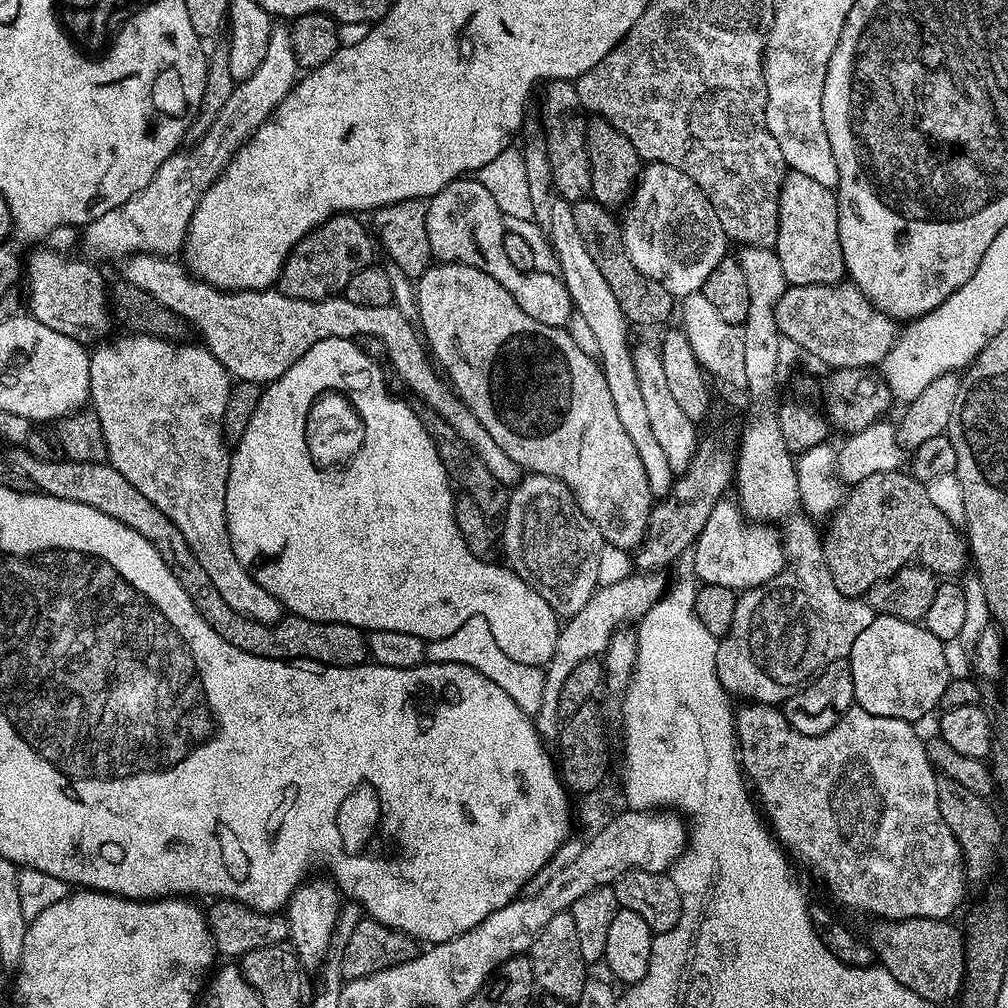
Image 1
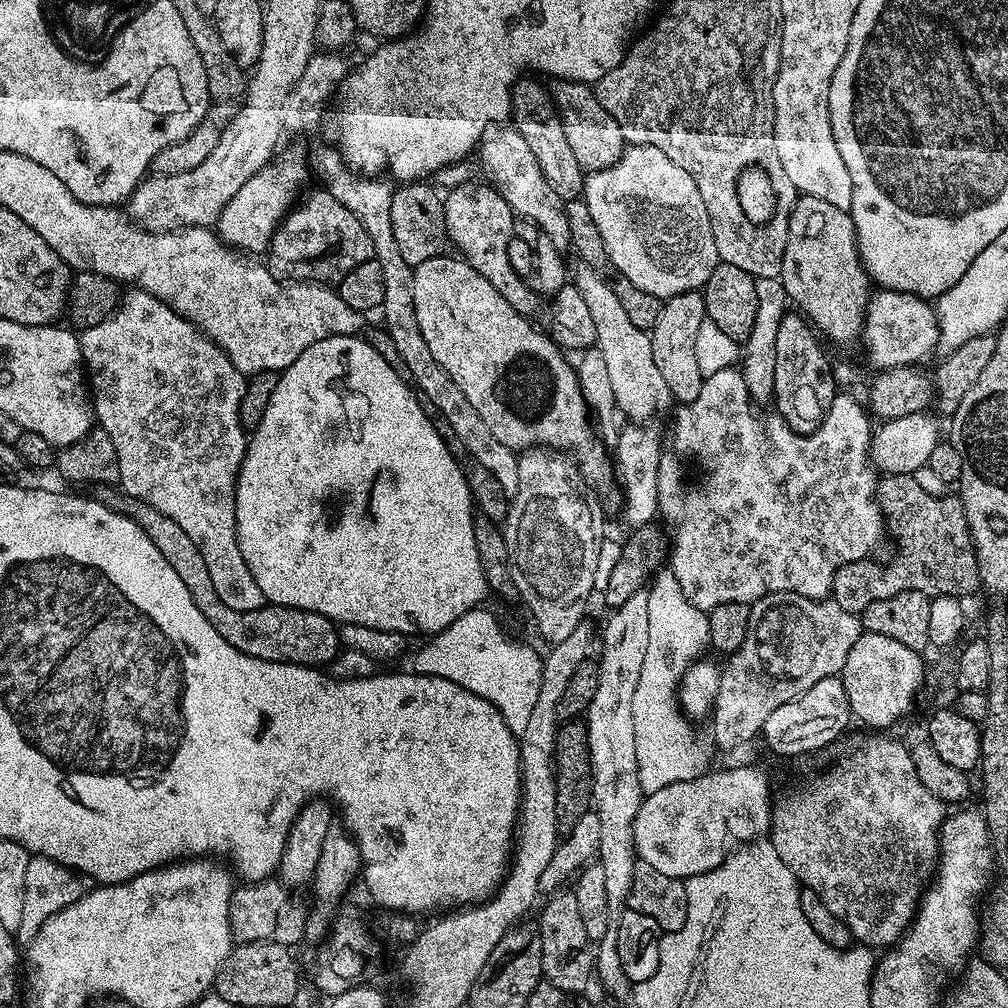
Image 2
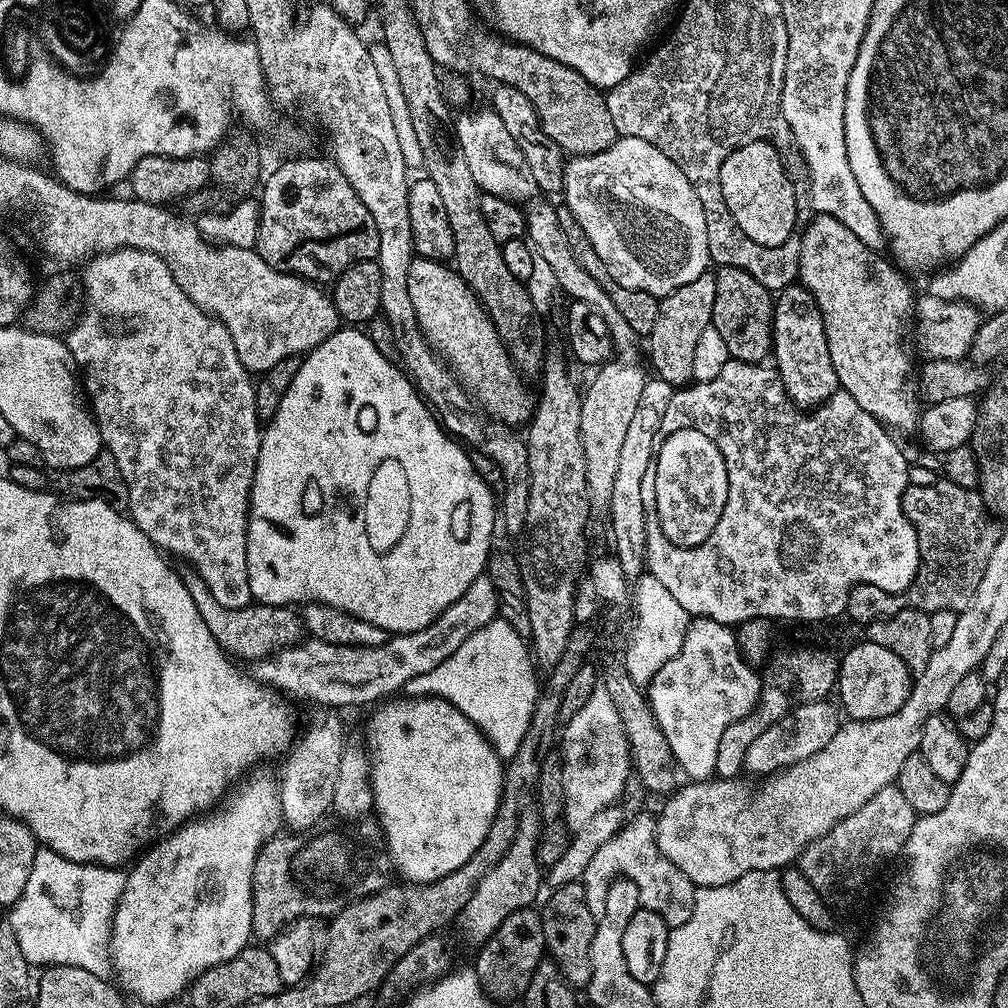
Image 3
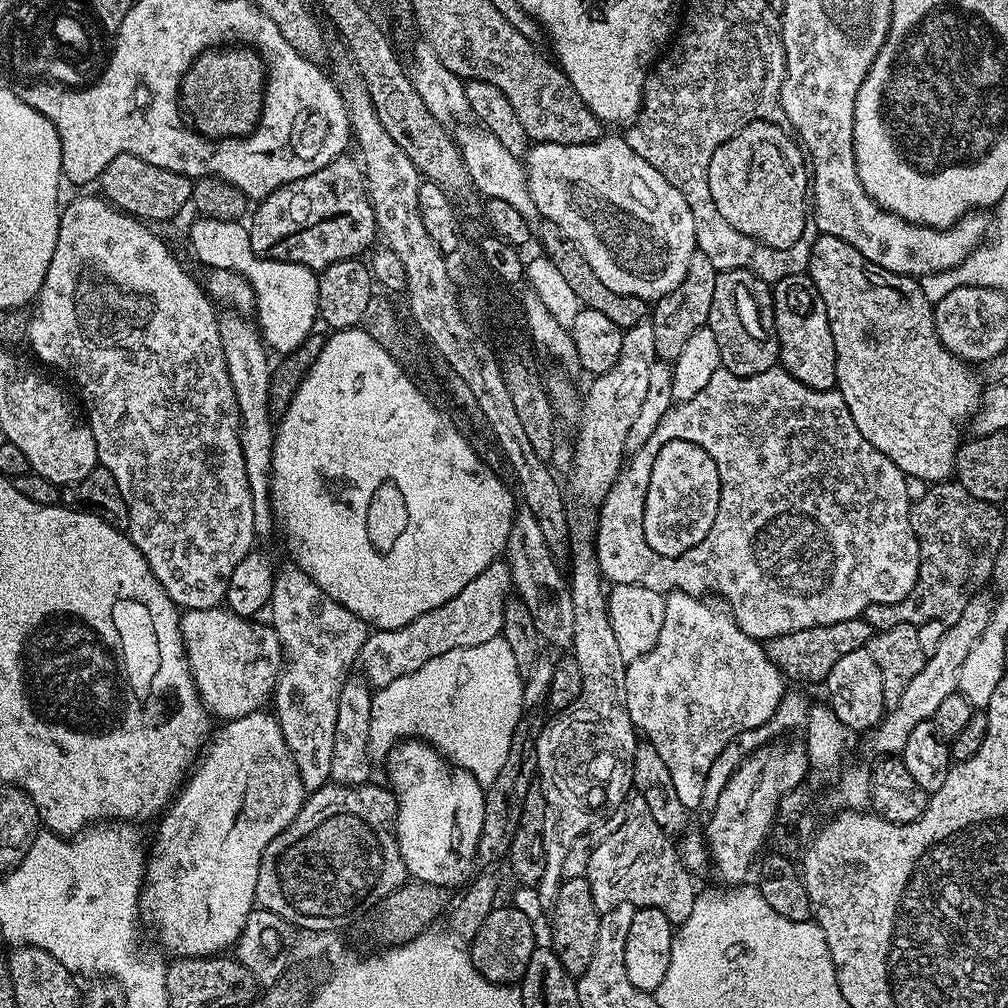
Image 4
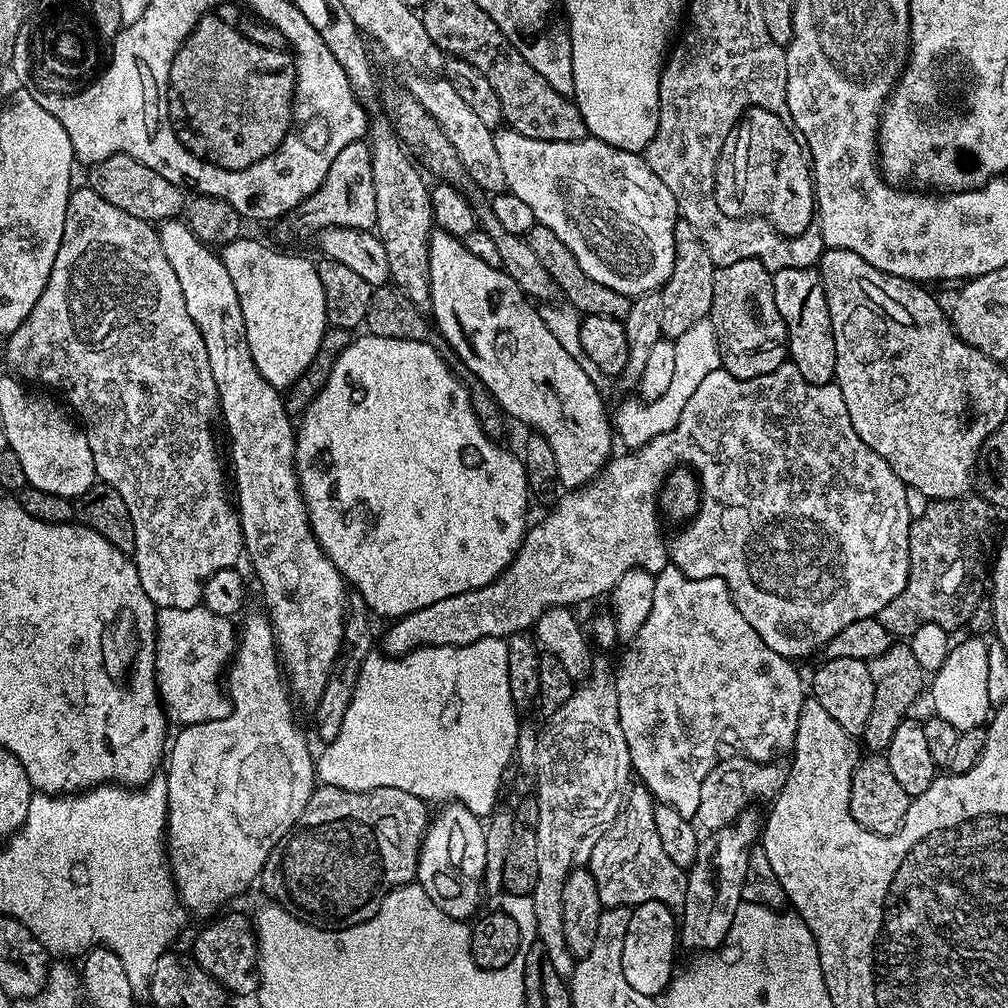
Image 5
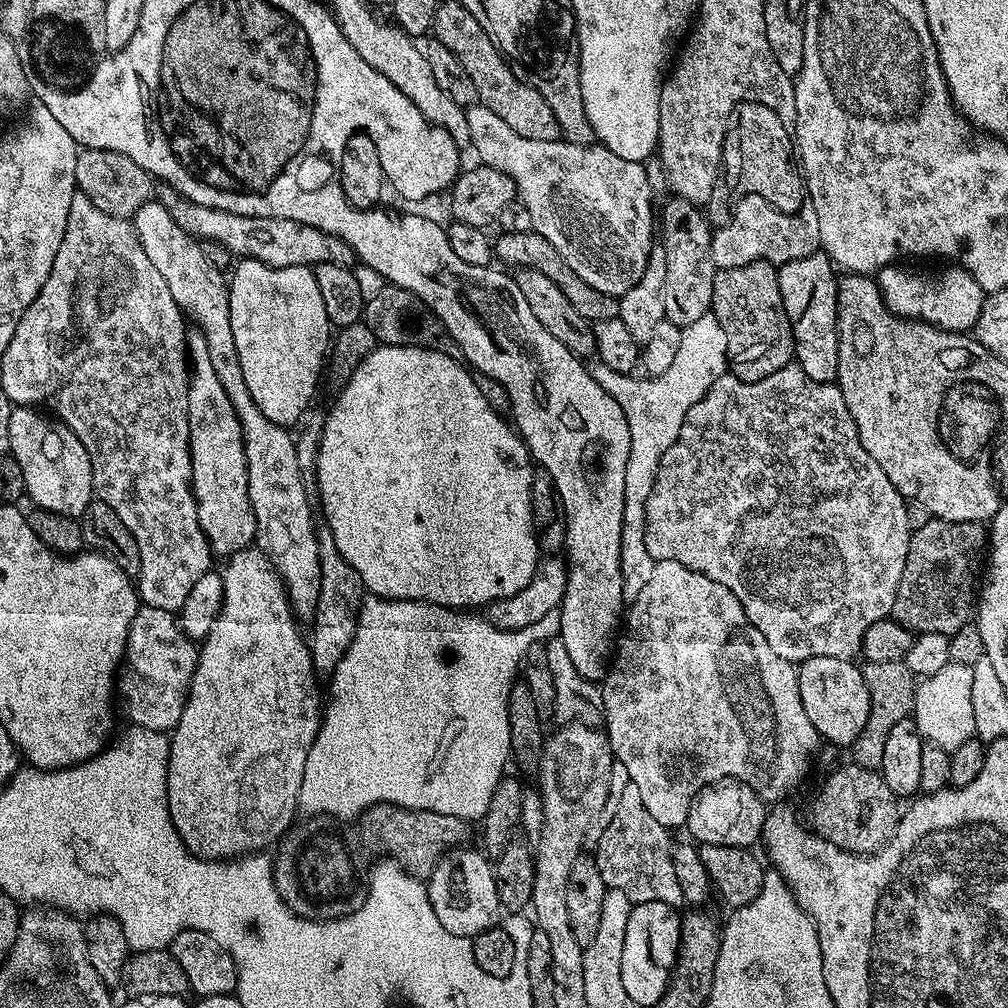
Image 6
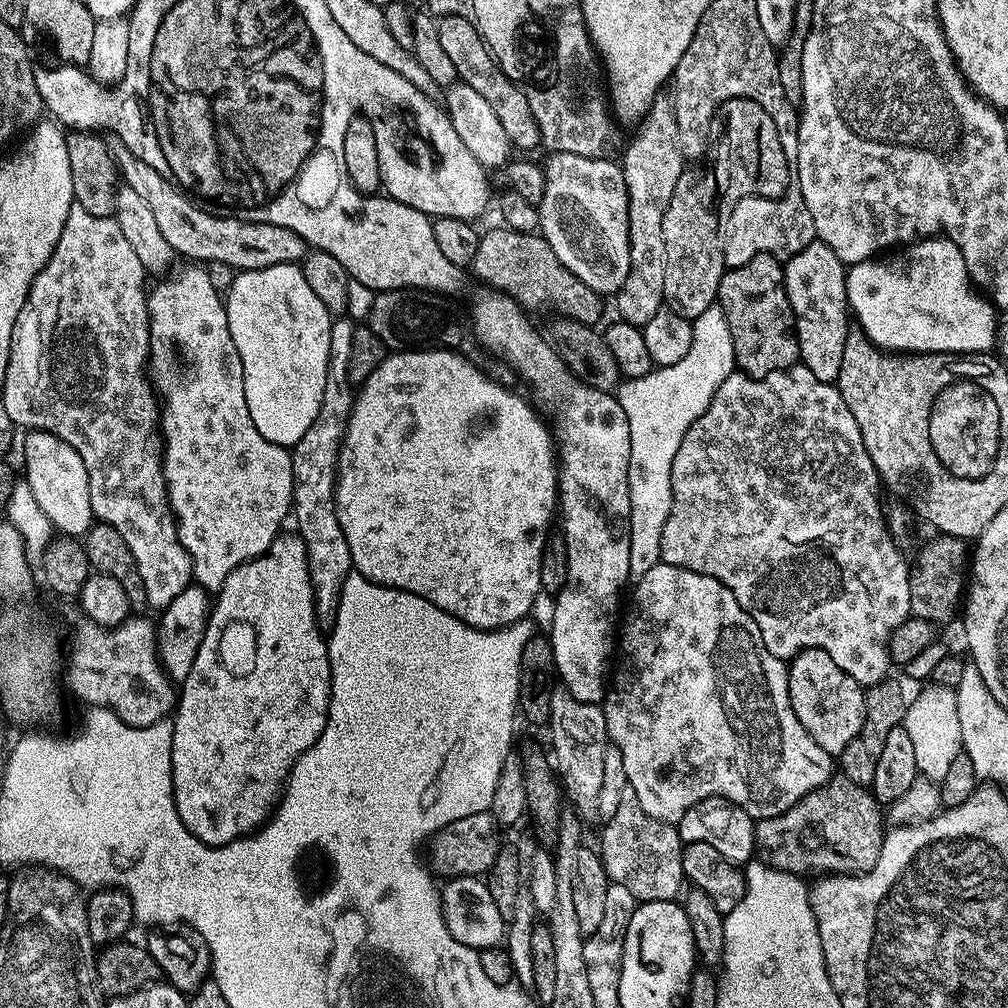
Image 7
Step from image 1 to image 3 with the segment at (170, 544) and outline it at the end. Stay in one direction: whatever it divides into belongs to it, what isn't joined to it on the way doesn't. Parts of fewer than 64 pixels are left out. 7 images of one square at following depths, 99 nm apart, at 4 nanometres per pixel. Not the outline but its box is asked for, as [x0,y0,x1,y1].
[182,570,306,662]

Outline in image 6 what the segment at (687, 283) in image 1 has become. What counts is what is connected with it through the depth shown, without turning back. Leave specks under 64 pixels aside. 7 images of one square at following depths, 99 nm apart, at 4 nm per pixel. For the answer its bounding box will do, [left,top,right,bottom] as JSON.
[466,106,658,297]

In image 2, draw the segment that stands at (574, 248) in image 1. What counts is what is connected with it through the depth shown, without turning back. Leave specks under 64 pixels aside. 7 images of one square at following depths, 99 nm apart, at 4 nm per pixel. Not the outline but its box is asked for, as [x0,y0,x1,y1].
[478,126,571,249]

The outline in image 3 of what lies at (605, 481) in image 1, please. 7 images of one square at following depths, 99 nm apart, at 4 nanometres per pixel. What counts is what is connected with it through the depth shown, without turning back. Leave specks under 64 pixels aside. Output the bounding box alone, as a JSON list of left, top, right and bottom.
[408,258,537,426]

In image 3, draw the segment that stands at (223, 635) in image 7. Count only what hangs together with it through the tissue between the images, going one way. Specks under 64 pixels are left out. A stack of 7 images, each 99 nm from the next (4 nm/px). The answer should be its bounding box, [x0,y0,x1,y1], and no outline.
[110,766,283,1004]

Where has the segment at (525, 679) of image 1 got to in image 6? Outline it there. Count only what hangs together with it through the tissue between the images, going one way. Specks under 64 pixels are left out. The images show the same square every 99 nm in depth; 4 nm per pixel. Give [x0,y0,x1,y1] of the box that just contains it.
[300,599,558,822]

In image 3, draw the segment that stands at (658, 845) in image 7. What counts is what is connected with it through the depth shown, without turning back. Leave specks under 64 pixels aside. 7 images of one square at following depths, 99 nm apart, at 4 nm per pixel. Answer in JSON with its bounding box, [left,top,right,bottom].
[582,815,697,929]

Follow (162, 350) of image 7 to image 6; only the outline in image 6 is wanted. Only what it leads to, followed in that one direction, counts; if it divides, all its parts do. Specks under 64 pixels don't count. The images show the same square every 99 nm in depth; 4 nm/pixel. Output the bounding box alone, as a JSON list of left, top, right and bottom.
[187,330,256,558]

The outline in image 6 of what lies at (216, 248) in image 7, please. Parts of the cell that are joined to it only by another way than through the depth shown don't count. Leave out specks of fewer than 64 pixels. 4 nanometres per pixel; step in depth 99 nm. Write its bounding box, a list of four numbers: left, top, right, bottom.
[158,186,354,268]

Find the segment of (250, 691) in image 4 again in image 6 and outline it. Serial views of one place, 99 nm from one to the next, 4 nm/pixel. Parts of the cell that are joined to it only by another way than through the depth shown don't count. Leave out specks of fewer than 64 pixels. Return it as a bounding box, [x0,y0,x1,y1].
[118,604,197,733]

